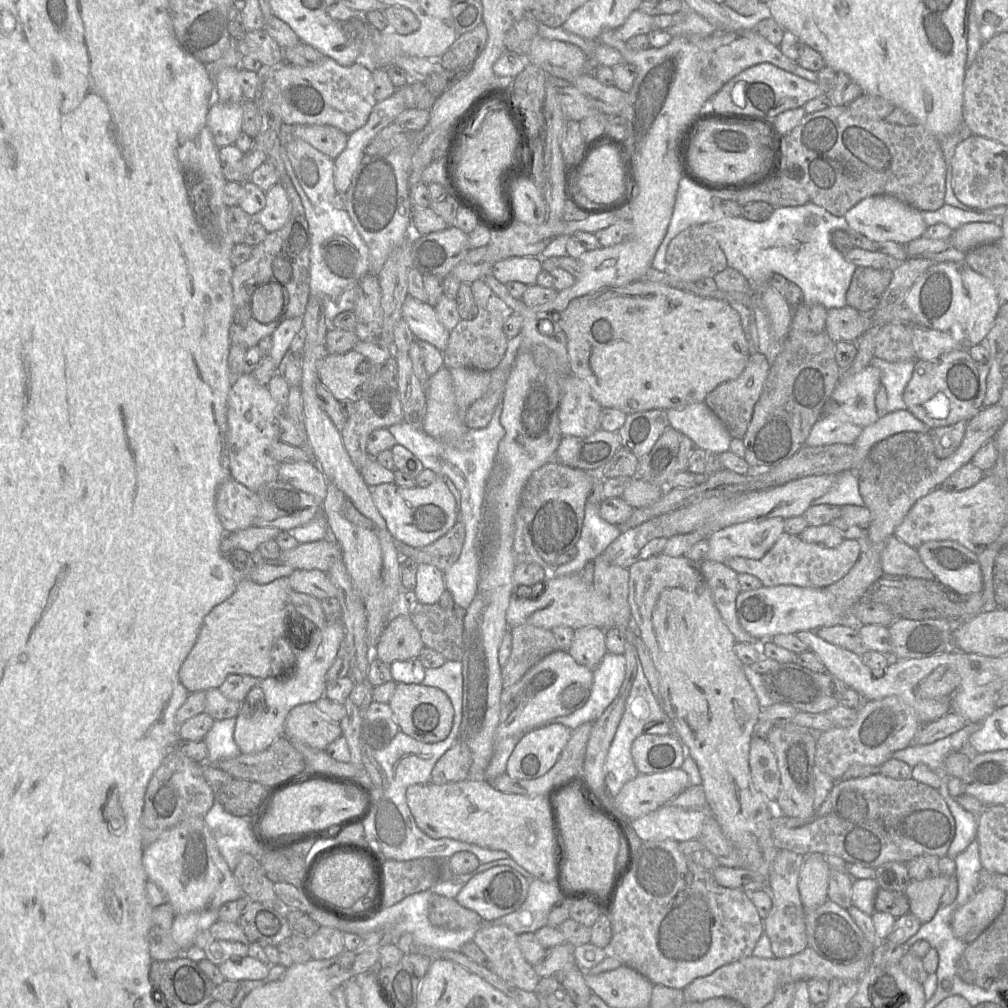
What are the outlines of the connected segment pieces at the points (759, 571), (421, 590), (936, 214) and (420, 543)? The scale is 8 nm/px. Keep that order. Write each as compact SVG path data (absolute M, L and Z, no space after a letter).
M783 532L773 547L760 559L733 557L725 562L737 573L757 577L765 587L796 585L805 588L826 588L843 578L854 566L861 554L858 539L845 539L834 548L808 543L799 535Z
M430 564L418 565L414 593L419 603L438 603L445 589L445 577L442 571Z
M944 204L936 211L921 211L921 213L927 227L943 223L952 230L956 230L960 226L972 222L996 223L996 225L1002 227L1003 219L1001 216L986 214L979 211L966 211L947 204Z
M438 476L427 487L404 488L395 483L379 484L371 487L371 495L392 537L412 547L424 547L435 542L458 520L454 496L443 476Z

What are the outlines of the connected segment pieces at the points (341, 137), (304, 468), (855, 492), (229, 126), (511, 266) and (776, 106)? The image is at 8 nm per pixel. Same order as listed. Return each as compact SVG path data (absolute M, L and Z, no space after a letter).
M288 125L291 134L335 160L344 150L348 134L329 125Z
M313 460L280 463L278 480L311 494L321 504L327 494L328 481L322 470Z
M853 470L837 474L834 485L824 495L812 501L812 505L832 504L837 506L863 506L864 501L859 492L859 477Z
M215 102L211 105L207 124L218 149L233 144L242 131L243 103Z
M510 257L496 262L491 273L503 284L518 281L531 286L536 284L542 270L542 262L538 258Z
M771 63L751 66L726 82L711 98L711 108L729 116L738 115L761 122L771 123L780 113L804 107L812 99L825 95L816 82L803 79Z

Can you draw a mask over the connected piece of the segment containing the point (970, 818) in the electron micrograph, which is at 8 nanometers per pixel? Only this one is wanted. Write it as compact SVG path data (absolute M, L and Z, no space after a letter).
M943 771L941 773L941 786L938 788L940 794L946 801L954 819L955 819L955 836L949 846L946 856L954 859L958 854L963 852L971 842L976 839L978 831L978 816L964 809L948 791L947 776Z

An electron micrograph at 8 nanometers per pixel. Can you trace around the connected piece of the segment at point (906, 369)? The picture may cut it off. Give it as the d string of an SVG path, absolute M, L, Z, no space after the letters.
M873 357L870 365L880 370L880 382L887 392L888 402L885 413L906 410L903 392L912 377L915 363L916 360L894 363Z

